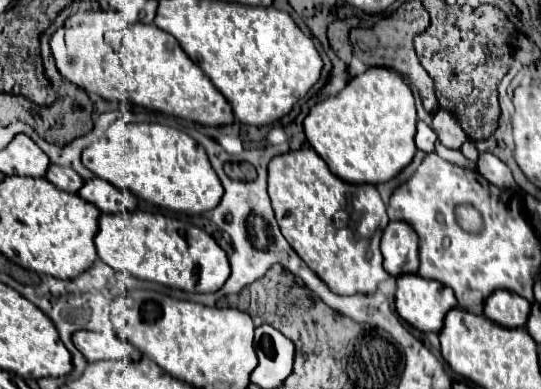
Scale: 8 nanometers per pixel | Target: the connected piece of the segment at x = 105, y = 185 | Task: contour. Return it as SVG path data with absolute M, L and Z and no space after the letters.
M93 178L85 182L83 188L79 190L79 196L91 202L93 206L97 206L103 214L133 212L137 208L137 198L131 192L119 190L117 186L101 178Z

